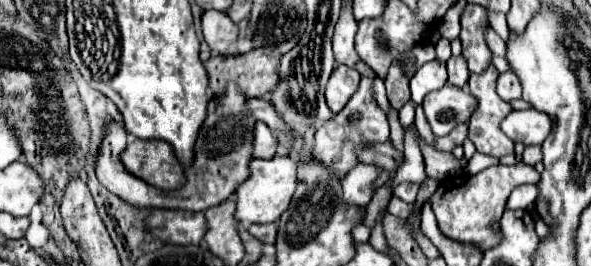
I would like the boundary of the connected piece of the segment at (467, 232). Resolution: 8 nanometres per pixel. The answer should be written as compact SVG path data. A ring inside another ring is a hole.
M518 162L514 166L498 164L498 166L478 172L474 176L452 174L452 176L446 176L438 184L438 190L430 196L430 206L436 214L438 228L444 236L448 236L456 242L478 244L482 250L488 250L490 246L496 246L500 242L500 234L496 234L492 230L492 224L502 218L510 192L520 184L530 184L530 182L536 184L538 180L540 180L540 174L524 162Z

